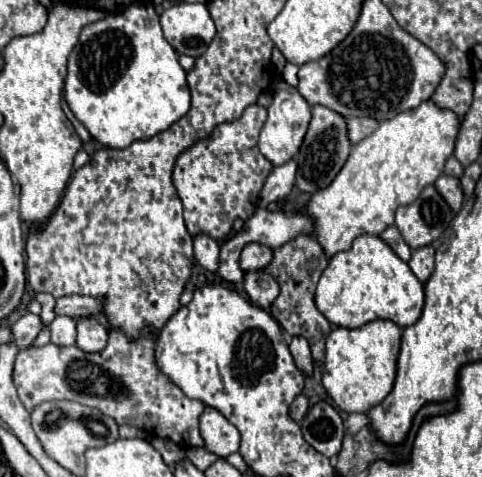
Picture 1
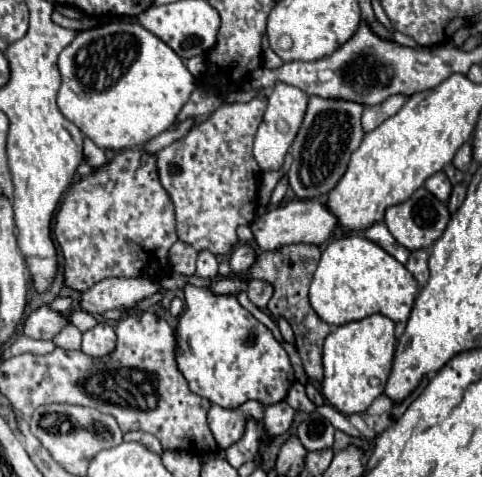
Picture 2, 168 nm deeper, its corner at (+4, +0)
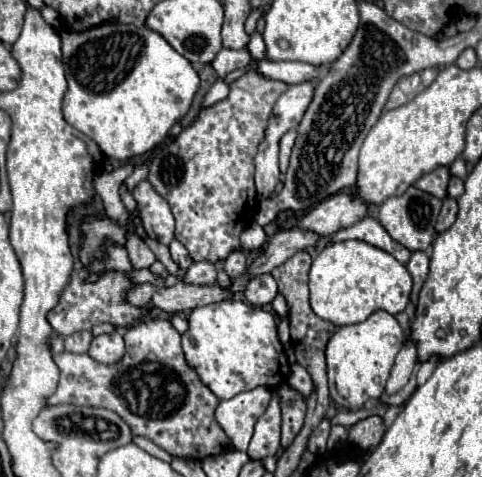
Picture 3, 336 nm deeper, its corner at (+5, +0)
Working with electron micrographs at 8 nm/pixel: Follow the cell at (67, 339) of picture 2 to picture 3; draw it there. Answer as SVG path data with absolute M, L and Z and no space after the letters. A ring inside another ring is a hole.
M76 332L64 338L64 350L68 352L86 352L90 348L92 342L92 334L90 332Z

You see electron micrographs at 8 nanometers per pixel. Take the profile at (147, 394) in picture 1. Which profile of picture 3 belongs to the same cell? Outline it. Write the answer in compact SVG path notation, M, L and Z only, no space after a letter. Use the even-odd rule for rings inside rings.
M142 318L124 332L126 354L114 364L102 364L88 354L62 352L54 356L60 368L60 382L46 404L100 406L116 412L136 436L154 440L172 456L202 460L232 450L224 430L214 420L218 398L198 382L198 376L184 360L180 334L170 320Z

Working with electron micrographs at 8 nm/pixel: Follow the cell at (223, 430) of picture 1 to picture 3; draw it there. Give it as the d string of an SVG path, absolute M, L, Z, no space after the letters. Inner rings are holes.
M254 388L240 392L230 400L222 400L216 408L216 422L222 426L226 436L232 440L236 450L246 450L254 432L256 420L264 414L270 402L268 388Z

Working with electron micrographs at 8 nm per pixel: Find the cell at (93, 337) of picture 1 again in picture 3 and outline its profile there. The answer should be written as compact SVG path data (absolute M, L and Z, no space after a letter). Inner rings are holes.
M118 332L96 336L90 344L90 350L88 350L90 358L104 362L104 364L118 362L118 358L122 358L122 354L124 354L124 340Z

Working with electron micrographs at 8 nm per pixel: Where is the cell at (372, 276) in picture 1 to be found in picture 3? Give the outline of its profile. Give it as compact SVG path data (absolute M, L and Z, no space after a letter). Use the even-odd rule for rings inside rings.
M344 240L326 246L310 268L310 306L316 316L336 326L364 322L376 310L396 316L408 306L410 292L412 278L406 266L362 240Z

